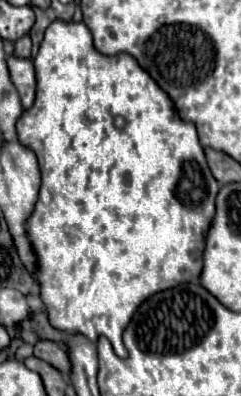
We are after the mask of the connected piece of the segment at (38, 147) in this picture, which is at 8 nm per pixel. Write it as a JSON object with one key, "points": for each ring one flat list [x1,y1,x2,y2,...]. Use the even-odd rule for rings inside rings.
{"points":[[53,21,47,31,45,39,39,47,37,57,33,59,35,75,37,75,37,97,31,109,23,111,21,119,17,121,17,133,21,145,31,149,41,167,41,191,37,197,37,203,27,219,27,239,33,247,33,253,37,255,37,269,35,269,35,281,39,285,41,301,45,303,49,323,59,329,63,335,85,335,89,341,97,341,101,335,105,335,117,357,125,359,129,357,125,345,123,345,123,331,129,325,133,313,139,309,141,301,145,297,151,297,153,293,159,293,161,289,173,289,173,285,183,285,193,279,199,279,203,269,203,249,205,249,205,237,209,233,211,221,215,217,215,197,219,193,219,183,211,175,203,147,197,139,197,131,193,123,185,123,179,119,171,99,161,91,161,87,137,65,137,61,127,55,119,53,115,57,105,57,95,51,91,33,83,23,63,23]]}

